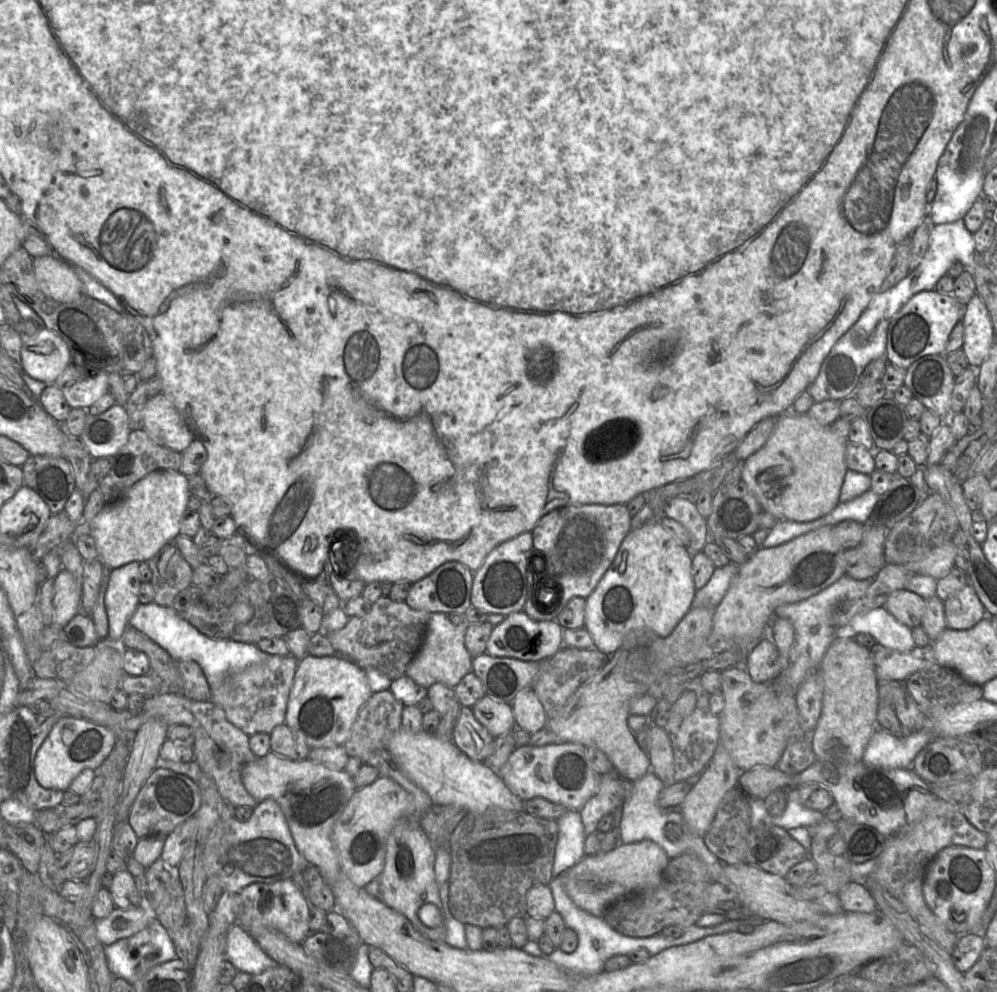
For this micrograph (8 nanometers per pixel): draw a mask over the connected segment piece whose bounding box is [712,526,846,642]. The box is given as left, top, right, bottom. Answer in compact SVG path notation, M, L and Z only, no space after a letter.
M823 526L779 546L760 547L747 562L739 565L737 574L714 611L712 632L727 639L753 638L762 640L768 638L773 642L773 627L771 624L777 607L807 599L846 575L845 548L833 536L832 527Z

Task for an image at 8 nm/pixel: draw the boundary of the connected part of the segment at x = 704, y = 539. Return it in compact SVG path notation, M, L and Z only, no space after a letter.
M674 497L665 502L664 514L682 524L690 533L689 552L693 555L703 550L710 539L705 519L698 511L692 497Z

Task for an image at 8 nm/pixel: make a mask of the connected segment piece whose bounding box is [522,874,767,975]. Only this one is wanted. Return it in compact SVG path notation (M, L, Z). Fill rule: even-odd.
M561 874L551 880L549 887L554 898L554 911L558 912L562 916L567 928L571 928L576 932L578 936L578 946L572 953L566 953L560 948L555 948L551 954L545 954L539 948L537 941L529 940L522 947L522 950L532 956L542 957L564 968L585 975L593 975L599 973L603 970L605 962L615 955L628 955L630 952L633 952L635 950L645 949L650 953L651 956L654 956L661 951L673 946L692 943L711 935L719 935L731 931L738 931L740 925L743 925L744 923L749 923L757 927L767 921L761 918L750 918L742 920L726 920L725 922L712 927L699 927L695 924L685 928L683 935L679 938L668 938L662 934L655 934L649 937L627 937L612 929L603 920L603 917L593 916L579 908L564 891L561 882Z

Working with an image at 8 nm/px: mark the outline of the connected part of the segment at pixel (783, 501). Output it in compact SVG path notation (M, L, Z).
M788 412L777 417L774 430L764 446L742 463L741 480L746 483L762 510L778 521L810 522L830 513L839 504L839 495L848 470L845 451L848 438L821 426L806 413Z

